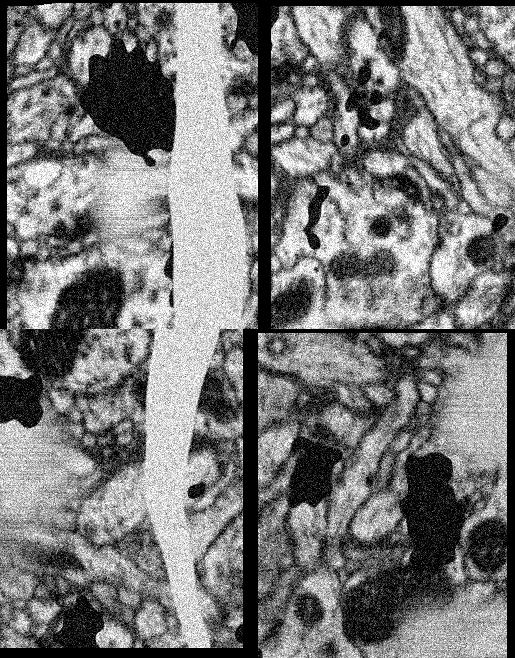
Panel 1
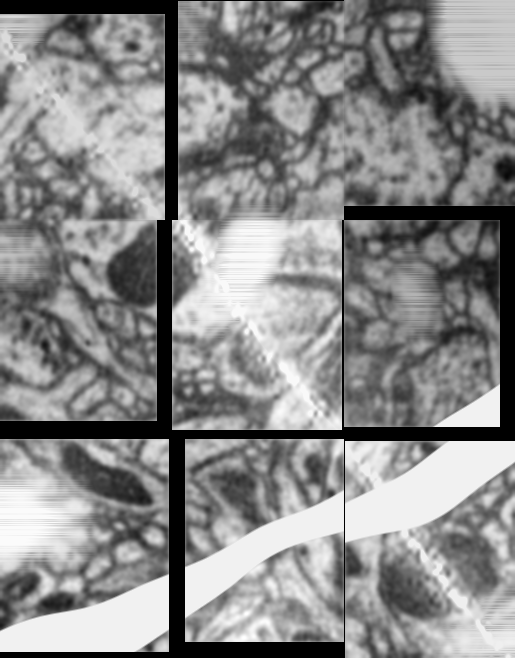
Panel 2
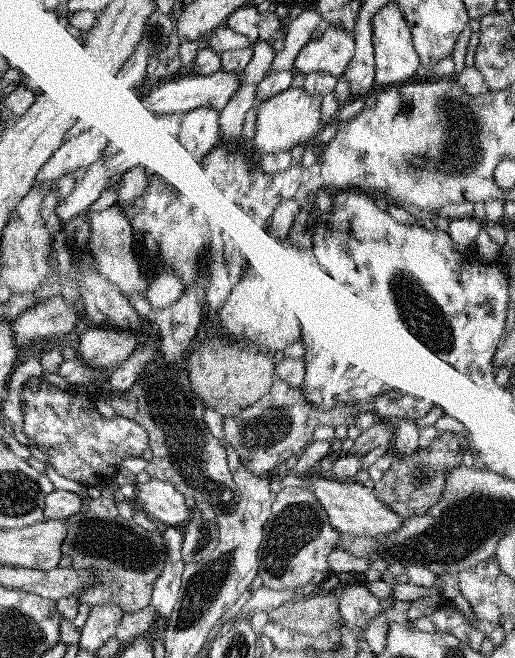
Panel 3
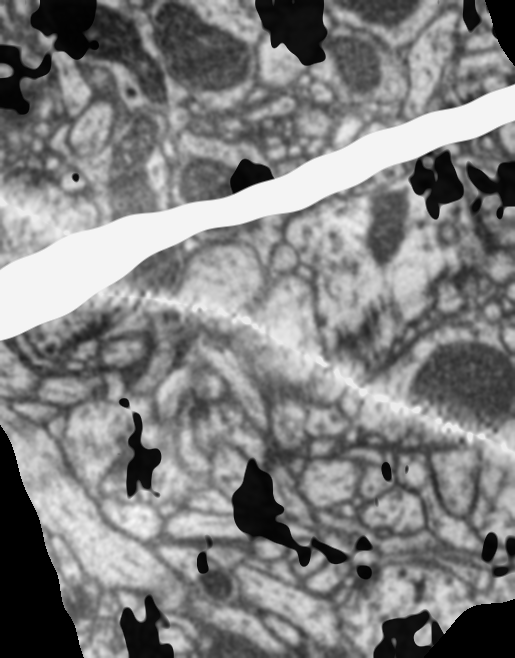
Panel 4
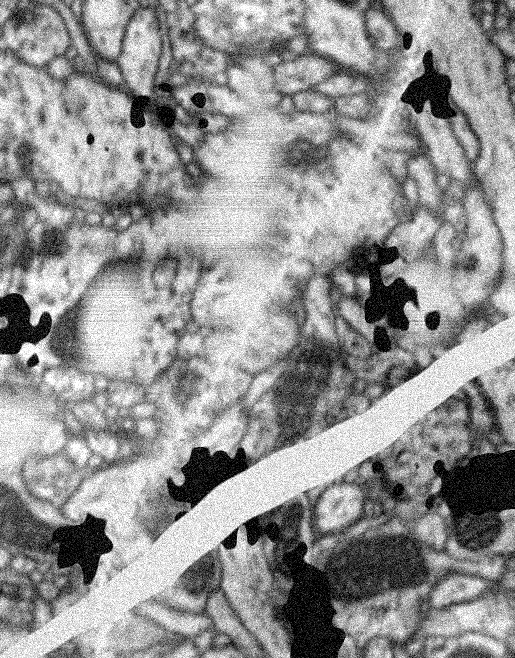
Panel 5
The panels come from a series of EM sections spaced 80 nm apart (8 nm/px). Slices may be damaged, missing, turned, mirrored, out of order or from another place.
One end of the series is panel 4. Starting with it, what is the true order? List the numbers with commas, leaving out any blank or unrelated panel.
4, 3, 5, 2, 1

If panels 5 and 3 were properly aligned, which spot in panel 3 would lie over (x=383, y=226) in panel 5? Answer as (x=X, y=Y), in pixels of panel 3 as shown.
(x=131, y=227)

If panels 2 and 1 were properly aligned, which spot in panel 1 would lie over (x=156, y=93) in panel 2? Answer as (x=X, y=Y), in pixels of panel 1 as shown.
(x=47, y=164)

